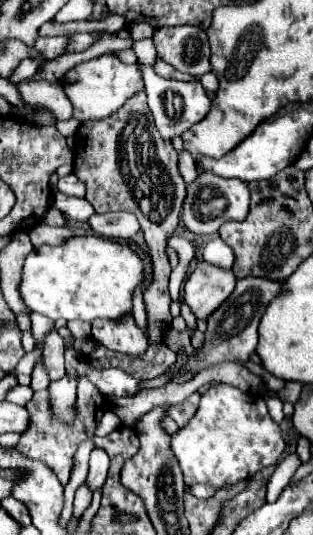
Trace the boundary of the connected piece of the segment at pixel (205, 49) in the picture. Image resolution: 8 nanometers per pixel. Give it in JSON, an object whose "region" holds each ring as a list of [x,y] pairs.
{"region":[[[178,25],[156,29],[154,43],[158,57],[182,73],[202,77],[212,71],[208,35],[200,27]]]}

